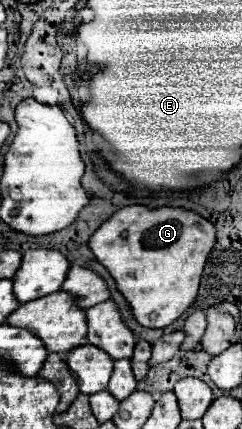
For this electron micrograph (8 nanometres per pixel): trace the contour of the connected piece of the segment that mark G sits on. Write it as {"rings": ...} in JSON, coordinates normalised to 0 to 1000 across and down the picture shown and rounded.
{"rings":[[[521,480],[471,494],[364,559],[364,578],[397,606],[455,634],[479,671],[521,695],[545,737],[595,765],[678,765],[711,755],[752,727],[785,718],[818,685],[835,629],[851,601],[893,564],[893,536],[868,513],[818,503],[810,494],[752,485],[653,485],[620,490],[603,480]]]}

